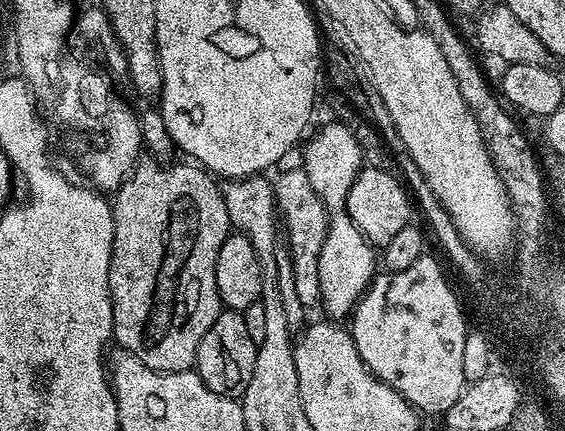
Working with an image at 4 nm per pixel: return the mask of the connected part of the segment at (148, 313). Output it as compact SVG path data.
M149 160L145 165L142 163L140 166L134 167L133 171L125 177L125 181L115 190L115 195L111 200L113 221L115 222L115 238L113 239L111 270L109 271L111 302L113 303L113 340L120 347L135 354L135 358L139 358L139 362L151 366L151 370L156 372L190 371L197 363L197 351L199 342L203 342L203 334L207 334L207 330L211 330L215 318L219 318L219 314L223 311L215 282L215 258L219 258L219 246L223 246L223 242L231 235L225 193L222 185L206 169L193 162L184 163L177 164L174 168L160 168L155 161Z

